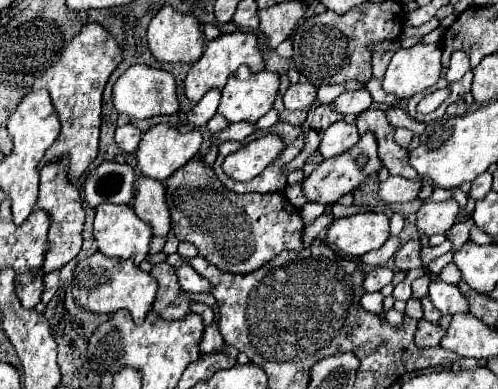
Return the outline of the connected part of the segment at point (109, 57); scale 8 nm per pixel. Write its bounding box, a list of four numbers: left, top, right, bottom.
[34,24,122,180]

